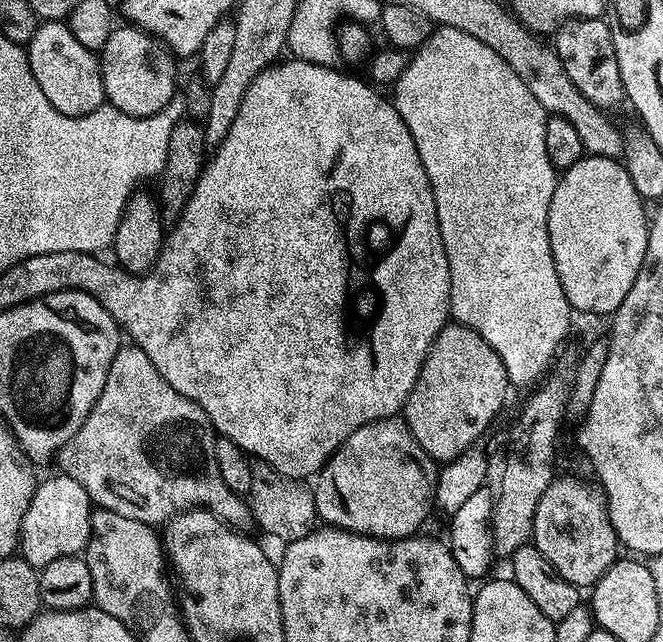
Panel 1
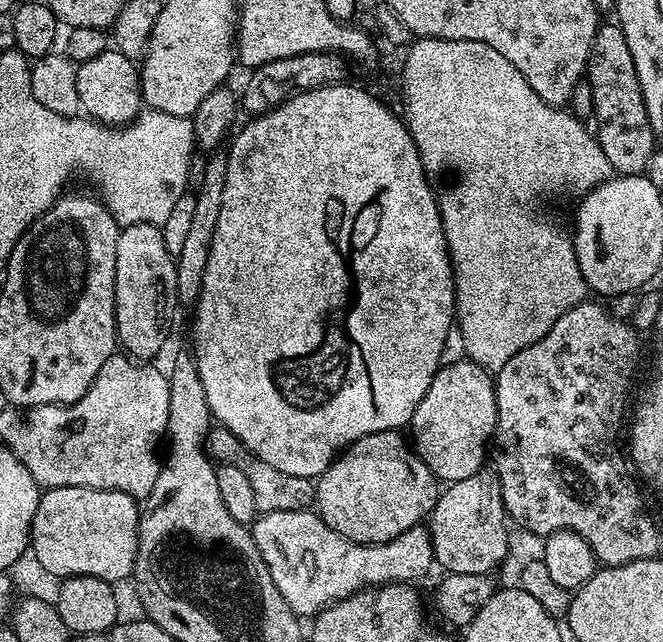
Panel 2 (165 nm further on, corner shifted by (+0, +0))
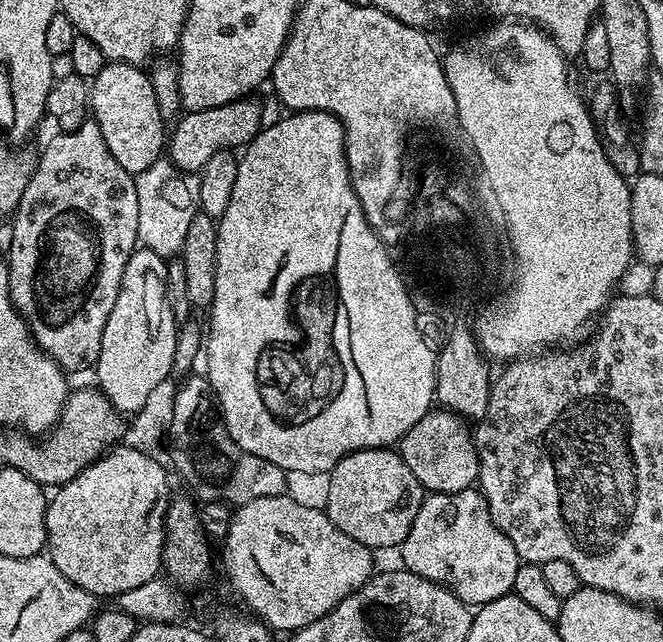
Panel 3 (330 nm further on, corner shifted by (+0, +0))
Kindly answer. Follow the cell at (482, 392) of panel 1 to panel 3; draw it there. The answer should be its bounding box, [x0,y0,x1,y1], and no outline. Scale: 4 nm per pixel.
[399,410,480,492]

